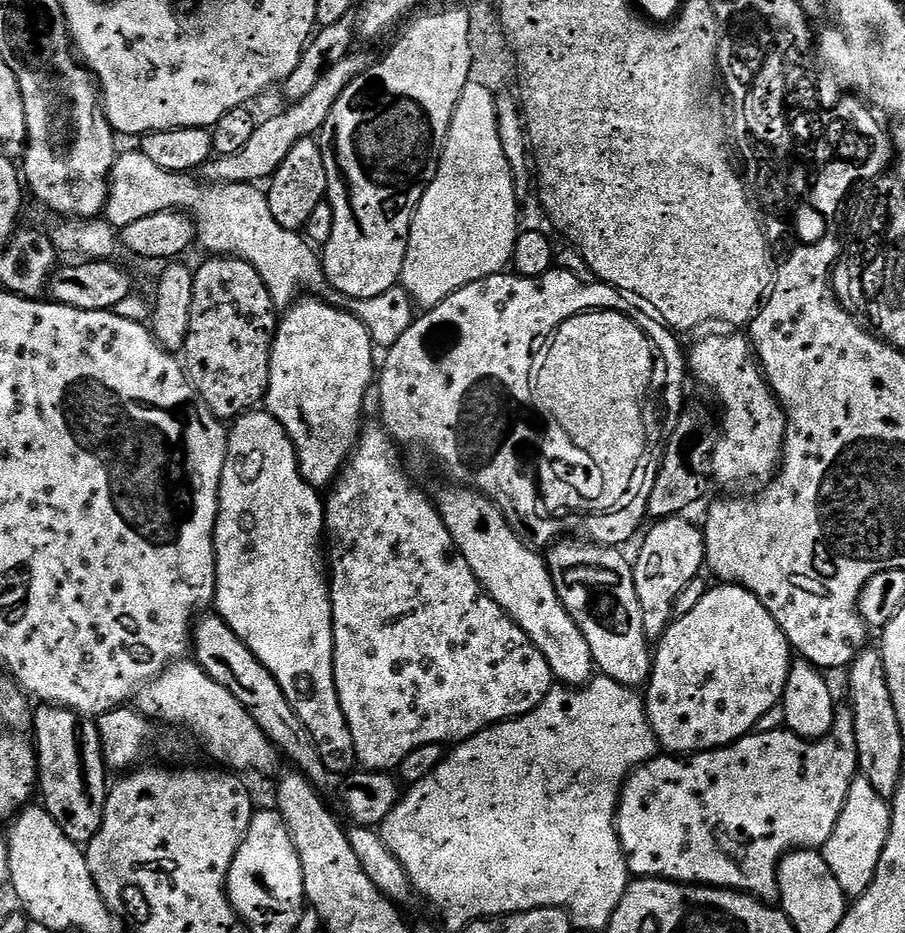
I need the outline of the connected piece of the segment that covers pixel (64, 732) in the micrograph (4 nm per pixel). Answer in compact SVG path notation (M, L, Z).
M40 704L32 717L34 747L38 765L38 792L44 795L42 806L62 826L70 842L87 846L102 826L102 814L110 791L109 769L104 762L104 747L95 719L60 708Z

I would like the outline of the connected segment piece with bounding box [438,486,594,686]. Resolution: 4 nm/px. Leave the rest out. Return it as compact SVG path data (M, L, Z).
M471 486L452 487L456 488L441 490L438 511L446 530L450 530L450 538L454 538L462 558L470 562L470 570L474 570L488 597L498 602L498 606L502 606L508 617L528 635L530 642L534 642L534 646L542 650L542 658L546 658L553 677L561 685L579 686L588 683L594 675L590 646L586 646L586 638L582 638L582 630L578 630L574 618L570 618L570 614L562 606L552 575L548 573L545 557L533 545L525 544L521 540L520 535L510 526L510 522L494 501Z

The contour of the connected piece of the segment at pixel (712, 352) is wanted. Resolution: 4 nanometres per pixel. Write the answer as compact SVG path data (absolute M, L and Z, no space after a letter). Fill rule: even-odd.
M708 336L693 346L686 360L687 367L704 388L716 395L724 411L722 438L716 441L712 455L711 475L720 484L736 488L739 484L765 485L775 477L784 454L784 435L788 419L776 401L776 395L764 378L752 341L744 336Z

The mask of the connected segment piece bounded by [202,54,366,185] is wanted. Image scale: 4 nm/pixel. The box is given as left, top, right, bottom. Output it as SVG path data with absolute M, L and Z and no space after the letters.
M350 54L346 58L342 58L342 62L328 65L318 86L314 86L314 90L310 90L310 94L306 94L303 100L288 106L292 108L286 109L281 116L272 116L269 120L261 119L257 123L250 142L246 142L246 146L242 146L242 150L237 150L235 154L216 156L211 162L205 164L202 169L203 179L213 184L259 185L260 180L271 181L278 166L282 166L286 154L290 154L292 147L300 140L307 140L319 133L320 129L324 127L330 110L334 110L334 102L338 102L342 90L346 90L348 83L354 78L358 78L364 71L366 60L356 55Z

